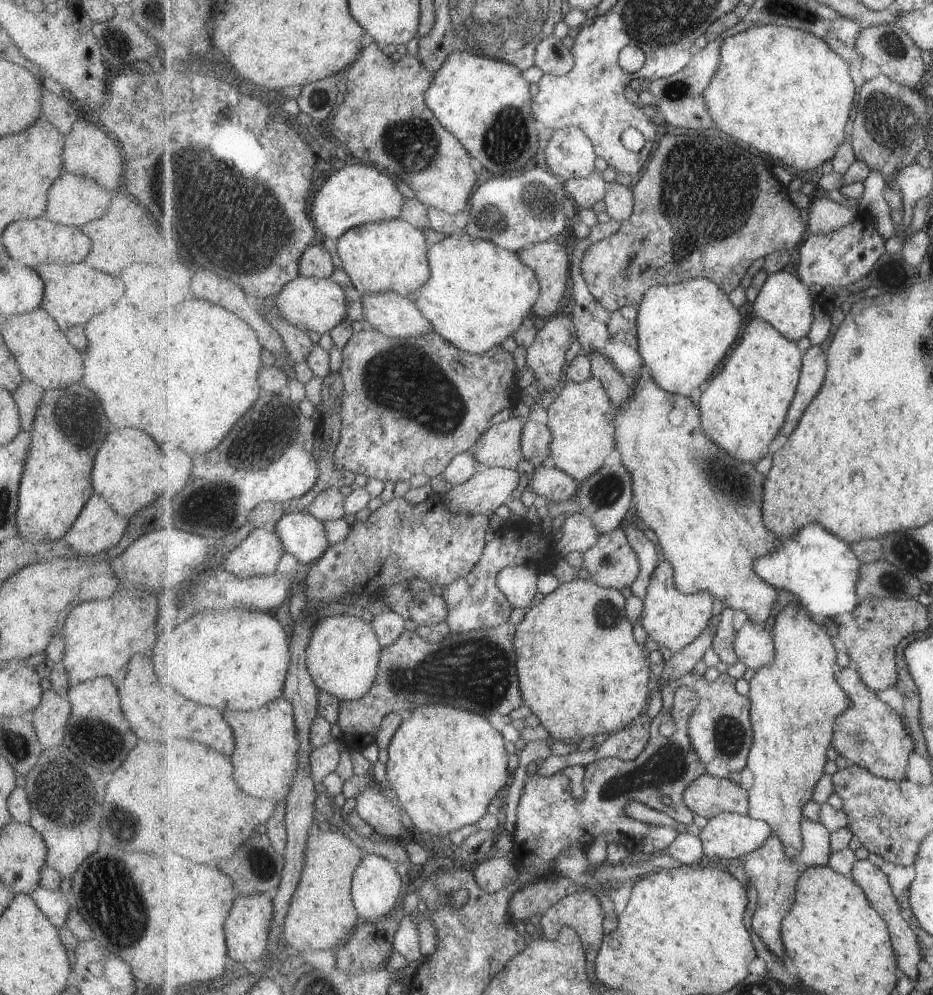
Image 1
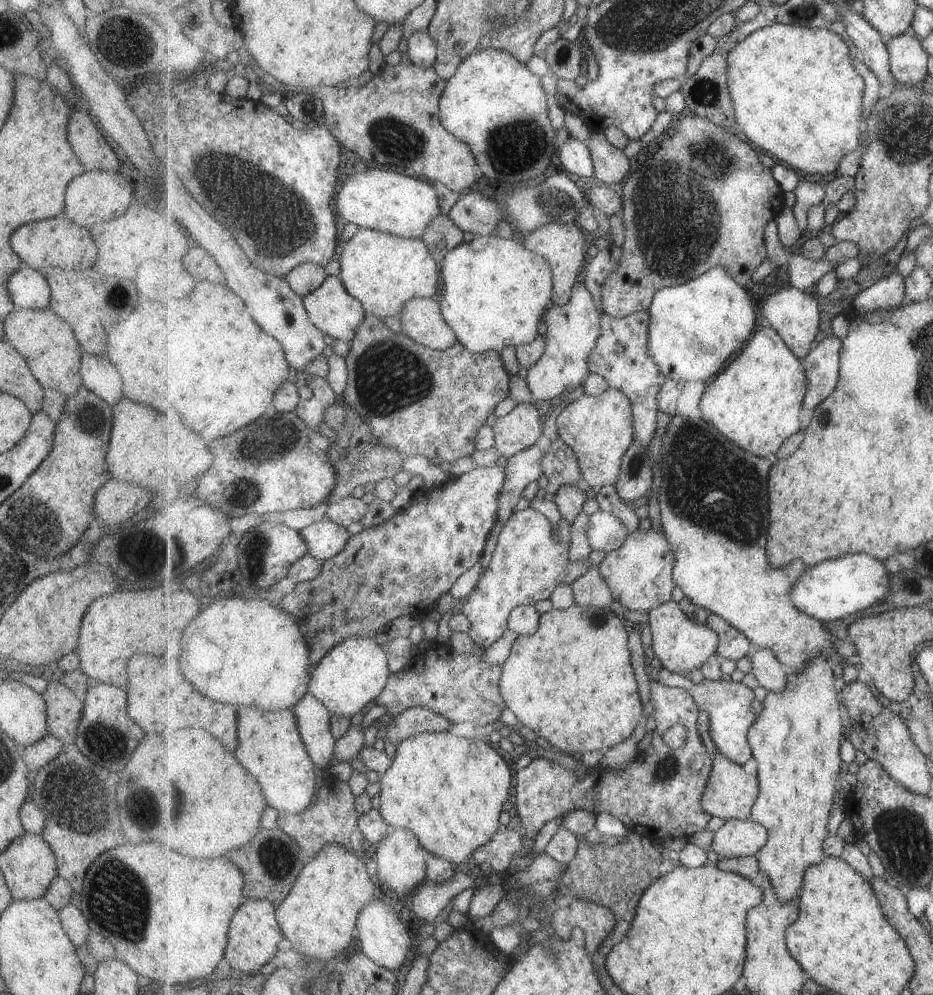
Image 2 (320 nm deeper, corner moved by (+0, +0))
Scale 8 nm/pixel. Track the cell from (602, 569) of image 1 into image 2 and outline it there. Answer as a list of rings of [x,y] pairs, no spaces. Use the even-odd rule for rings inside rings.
[[[637,530],[629,534],[625,544],[608,552],[600,564],[600,571],[611,587],[615,601],[630,610],[651,612],[673,598],[676,554],[666,534],[661,530]]]

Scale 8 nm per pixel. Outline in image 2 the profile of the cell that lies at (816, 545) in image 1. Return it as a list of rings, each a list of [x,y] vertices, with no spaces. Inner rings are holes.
[[[849,554],[809,567],[792,591],[792,601],[809,616],[823,622],[835,622],[880,604],[890,595],[890,572],[884,561],[869,554]]]

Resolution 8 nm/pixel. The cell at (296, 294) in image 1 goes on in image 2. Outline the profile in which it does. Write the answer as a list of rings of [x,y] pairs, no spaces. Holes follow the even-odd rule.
[[[329,275],[317,290],[305,298],[312,321],[324,333],[351,343],[366,319],[363,303],[347,290],[338,275]]]

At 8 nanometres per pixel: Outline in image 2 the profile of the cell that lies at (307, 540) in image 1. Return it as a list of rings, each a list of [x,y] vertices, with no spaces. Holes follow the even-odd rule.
[[[327,517],[305,527],[301,534],[310,546],[309,554],[323,562],[337,556],[352,537],[349,528]]]

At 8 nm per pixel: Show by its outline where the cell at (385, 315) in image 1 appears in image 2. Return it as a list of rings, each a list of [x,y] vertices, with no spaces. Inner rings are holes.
[[[435,299],[409,300],[399,318],[402,332],[423,346],[444,351],[458,342],[454,328],[442,315],[442,306]]]

